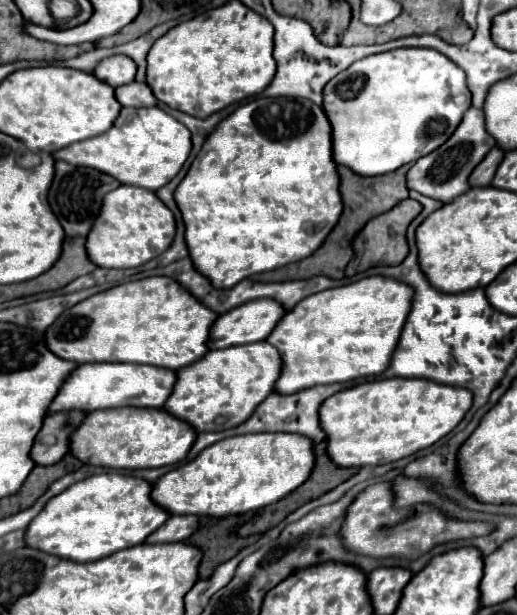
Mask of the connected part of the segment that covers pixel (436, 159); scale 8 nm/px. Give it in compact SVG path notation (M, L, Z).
M470 108L460 126L456 128L456 132L434 152L422 156L408 172L406 172L406 180L408 180L408 188L416 190L424 196L436 198L440 202L452 202L458 194L464 194L470 184L468 184L468 176L472 174L472 170L482 162L482 158L490 152L490 148L496 144L496 140L486 132L484 126L484 112L478 108Z

